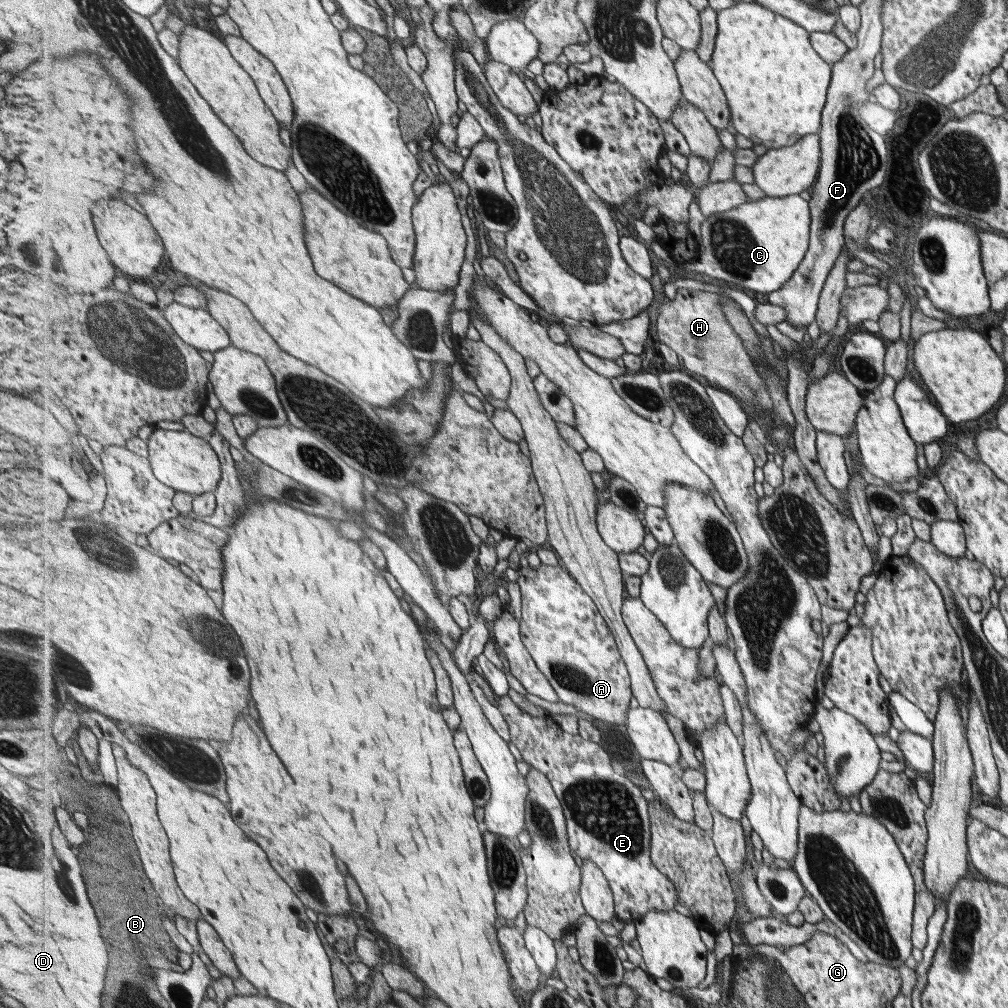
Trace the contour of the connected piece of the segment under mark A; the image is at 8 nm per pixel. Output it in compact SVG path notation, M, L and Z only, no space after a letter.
M541 563L538 569L519 567L515 570L517 584L523 593L521 634L524 645L535 659L539 670L554 686L560 701L571 704L595 719L623 728L628 721L632 691L632 677L616 643L616 636L601 615L591 595L562 564L547 566Z

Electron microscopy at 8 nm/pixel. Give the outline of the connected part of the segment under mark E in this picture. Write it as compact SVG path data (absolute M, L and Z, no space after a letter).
M507 695L499 697L498 701L500 702L498 707L509 726L511 736L508 736L508 741L518 758L528 763L530 768L540 770L548 776L556 790L565 814L565 822L568 824L568 838L572 852L579 860L590 859L595 862L608 879L614 893L617 918L620 921L635 922L653 911L675 910L677 903L681 903L680 893L651 858L650 802L645 800L641 788L613 770L611 762L613 756L601 744L585 740L580 734L565 732L553 716L545 714L537 717L525 713Z

